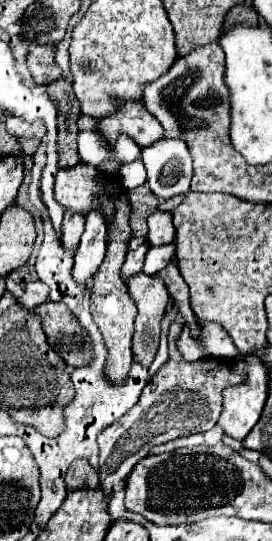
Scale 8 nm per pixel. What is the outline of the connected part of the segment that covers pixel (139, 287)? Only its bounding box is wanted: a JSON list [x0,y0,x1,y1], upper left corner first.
[128,271,170,365]

